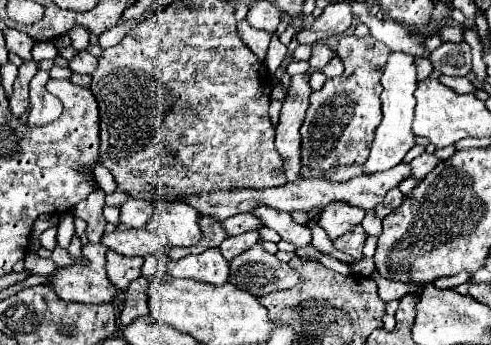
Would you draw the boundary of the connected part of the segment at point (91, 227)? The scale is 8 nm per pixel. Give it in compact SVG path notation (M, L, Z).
M95 183L89 197L73 207L73 215L87 221L87 239L89 239L89 243L101 243L103 227L105 227L103 205L105 205L105 191Z

